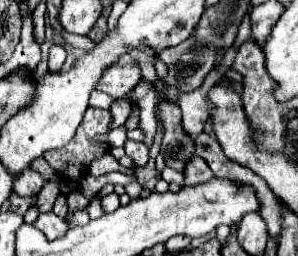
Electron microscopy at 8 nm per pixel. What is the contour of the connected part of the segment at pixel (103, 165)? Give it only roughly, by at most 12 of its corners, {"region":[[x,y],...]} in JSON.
{"region":[[110,153],[94,160],[87,173],[96,177],[113,171],[133,174]]}

